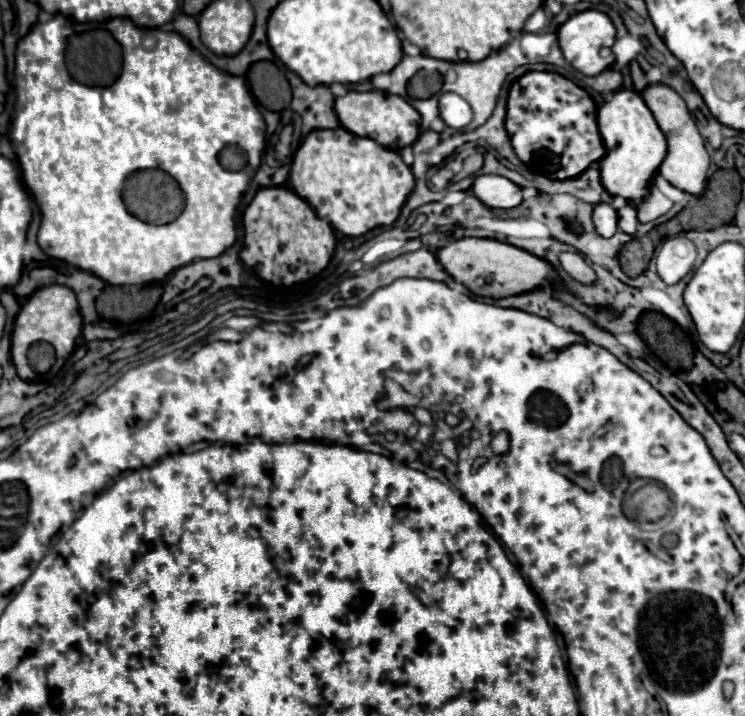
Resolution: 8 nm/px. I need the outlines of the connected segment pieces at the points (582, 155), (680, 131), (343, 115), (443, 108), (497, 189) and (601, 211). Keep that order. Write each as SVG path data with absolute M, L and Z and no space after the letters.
M526 72L510 86L506 130L516 156L530 172L550 180L576 178L604 156L594 100L586 90L556 72Z
M650 84L642 92L642 100L648 104L650 112L654 114L660 130L664 132L664 136L668 140L668 154L666 154L664 162L660 164L658 174L664 176L672 186L676 186L688 194L700 194L708 180L706 172L710 168L710 156L706 152L702 136L686 108L686 102L668 84Z
M348 92L346 96L336 98L334 110L338 114L340 124L356 134L356 136L366 136L376 140L378 144L390 148L390 150L402 150L404 146L410 146L418 134L420 134L420 114L402 98L396 94L388 92Z
M446 92L446 94L440 94L438 102L440 102L438 104L440 118L446 122L446 126L464 128L464 126L470 124L472 108L462 96L458 96L454 92Z
M480 174L474 178L472 192L488 208L516 208L522 202L522 188L504 176Z
M596 204L594 206L594 226L596 232L604 238L610 238L618 230L618 214L610 204Z

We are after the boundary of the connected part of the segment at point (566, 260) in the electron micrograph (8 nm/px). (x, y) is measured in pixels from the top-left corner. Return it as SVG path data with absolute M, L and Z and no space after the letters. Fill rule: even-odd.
M562 252L560 254L560 264L562 268L580 284L586 284L586 286L592 286L596 284L596 274L594 270L586 264L586 260L582 258L582 254L578 252Z

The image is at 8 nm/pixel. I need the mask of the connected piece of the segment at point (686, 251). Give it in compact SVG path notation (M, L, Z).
M684 236L664 240L656 250L658 276L666 284L678 284L686 278L696 262L696 246Z

